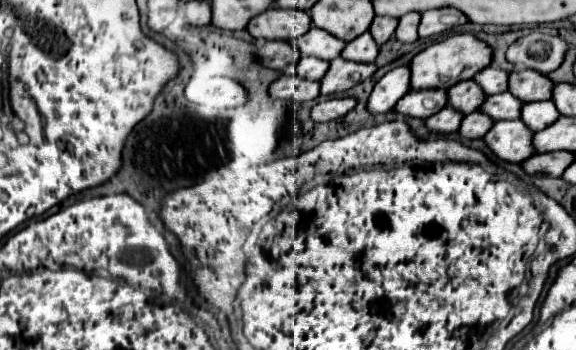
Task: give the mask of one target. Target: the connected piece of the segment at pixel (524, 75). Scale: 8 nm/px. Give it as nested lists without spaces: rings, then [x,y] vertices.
[[[522,69],[510,73],[510,85],[508,91],[522,99],[524,103],[530,101],[544,101],[552,97],[552,85],[554,81],[542,73],[536,73],[534,69]]]

